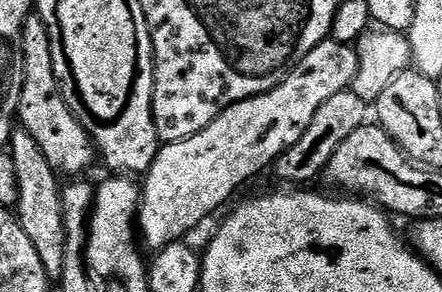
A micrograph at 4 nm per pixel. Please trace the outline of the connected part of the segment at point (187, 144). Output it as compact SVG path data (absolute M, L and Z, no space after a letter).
M327 39L307 51L305 58L271 91L256 93L227 107L199 135L162 144L149 172L144 174L145 185L135 218L144 248L156 251L188 238L188 233L199 228L201 221L207 220L220 205L228 206L237 189L268 165L270 168L281 154L303 139L303 131L311 127L315 111L331 95L346 92L357 72L358 50L353 45Z

